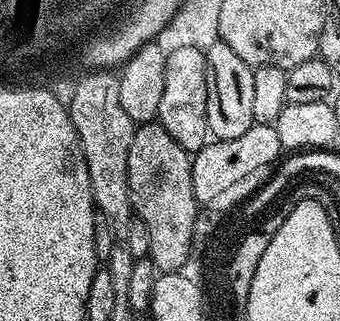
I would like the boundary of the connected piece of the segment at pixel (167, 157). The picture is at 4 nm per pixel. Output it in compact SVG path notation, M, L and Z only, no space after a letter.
M153 120L136 126L134 136L130 140L130 156L126 160L126 168L128 169L128 191L130 192L130 202L135 217L142 224L146 224L146 236L150 236L150 244L148 245L148 257L152 259L160 274L174 274L185 269L184 265L189 264L193 257L193 248L191 246L191 238L198 231L196 224L196 210L198 211L198 203L194 196L194 184L192 183L192 160L189 151L182 148L182 144L178 144L178 140L174 140L174 136L170 136L170 132L166 132L166 128L160 126L159 121Z

